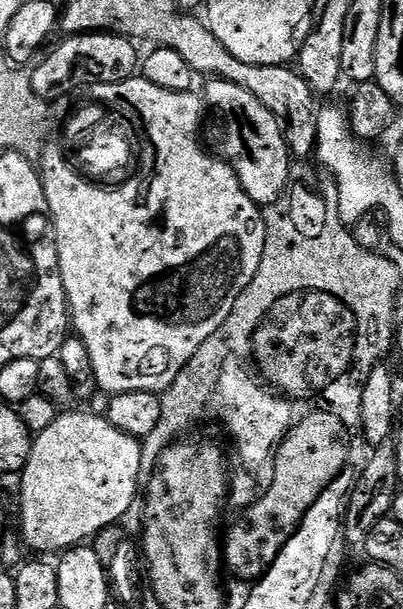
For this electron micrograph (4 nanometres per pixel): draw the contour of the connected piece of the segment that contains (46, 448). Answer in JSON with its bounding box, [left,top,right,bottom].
[20,412,143,556]

